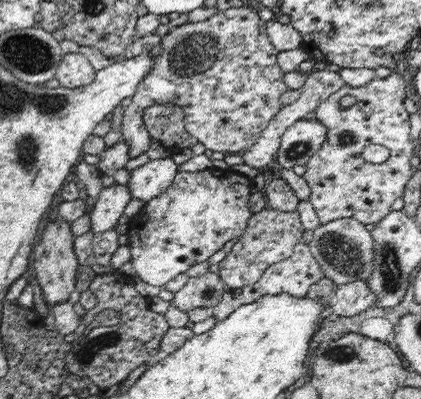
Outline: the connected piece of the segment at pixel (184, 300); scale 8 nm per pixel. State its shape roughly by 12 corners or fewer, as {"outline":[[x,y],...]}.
{"outline":[[216,273],[188,277],[171,303],[214,307],[227,291]]}

